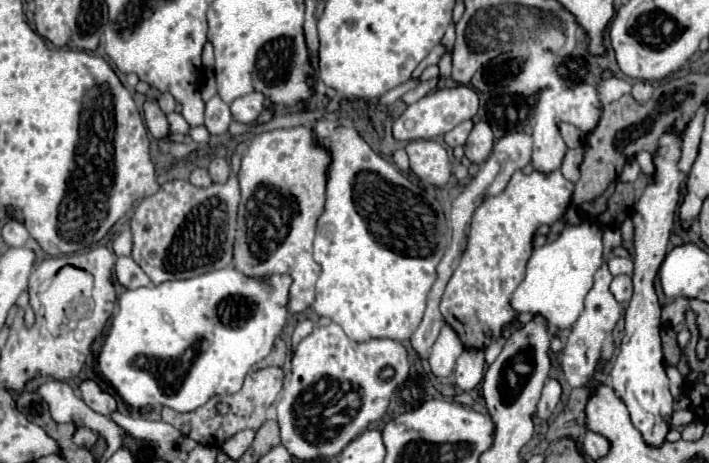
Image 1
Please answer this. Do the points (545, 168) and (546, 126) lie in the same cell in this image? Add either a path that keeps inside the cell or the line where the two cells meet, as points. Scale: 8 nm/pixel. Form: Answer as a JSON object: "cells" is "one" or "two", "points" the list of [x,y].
{"cells":"one","points":[[550,147]]}

